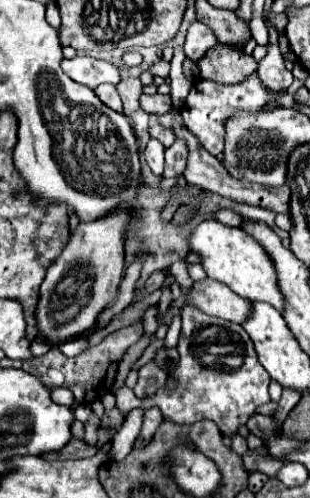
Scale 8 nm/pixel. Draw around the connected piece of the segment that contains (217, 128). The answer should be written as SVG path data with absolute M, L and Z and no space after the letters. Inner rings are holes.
M252 73L252 77L246 77L244 81L236 85L216 85L216 81L200 79L192 85L184 105L182 105L182 119L186 129L198 137L198 143L202 149L206 149L210 155L220 155L224 149L224 121L234 115L234 111L256 111L262 109L276 93L266 89L258 77L258 73Z

